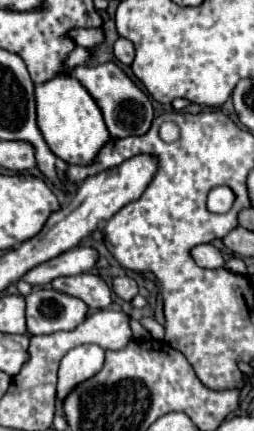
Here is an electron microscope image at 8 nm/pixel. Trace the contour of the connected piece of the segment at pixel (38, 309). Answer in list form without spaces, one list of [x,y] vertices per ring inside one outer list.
[[[39,289],[25,297],[27,301],[27,331],[31,335],[49,335],[57,331],[73,331],[85,321],[89,307],[55,289]]]

